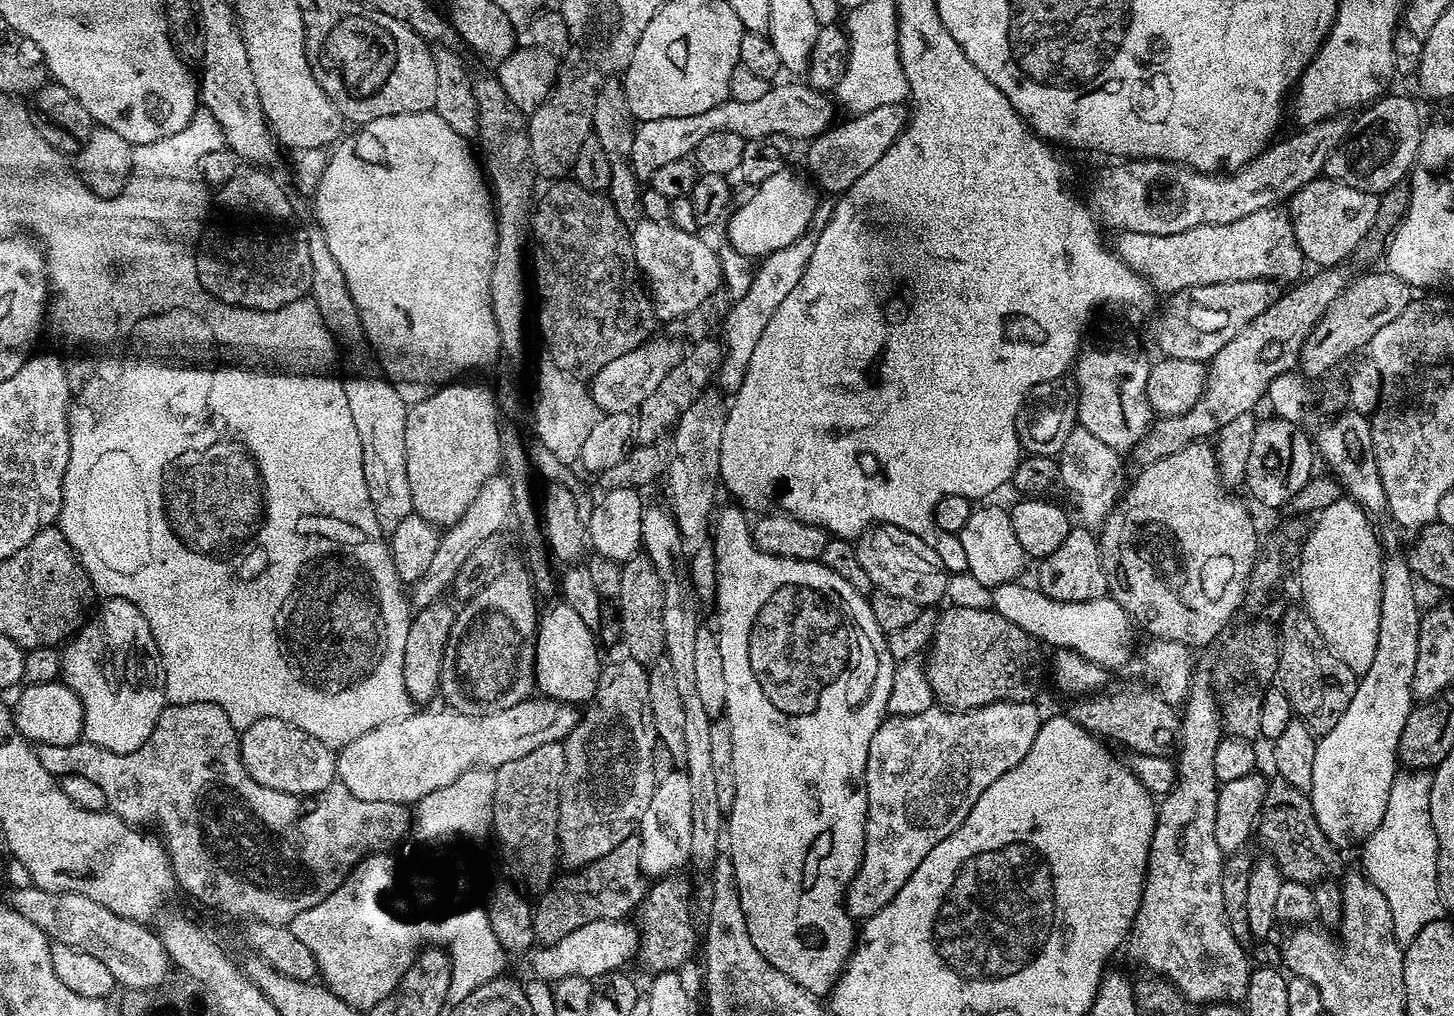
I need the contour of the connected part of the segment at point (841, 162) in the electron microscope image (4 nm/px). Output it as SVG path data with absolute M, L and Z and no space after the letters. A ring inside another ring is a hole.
M891 103L877 109L855 115L847 124L833 125L809 143L808 162L821 186L835 194L848 190L878 162L886 150L907 127L908 110L904 104Z

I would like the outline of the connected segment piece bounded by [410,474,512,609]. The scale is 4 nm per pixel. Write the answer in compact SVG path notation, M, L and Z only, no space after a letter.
M503 474L494 475L481 486L478 494L474 494L474 500L470 502L470 506L466 506L466 512L456 522L443 529L438 542L438 550L434 550L434 558L430 558L426 570L416 579L416 583L411 585L411 607L413 609L425 608L439 599L448 587L453 587L456 584L458 570L462 570L462 562L466 562L466 558L470 558L470 554L478 546L482 546L482 542L493 539L497 535L496 531L507 520L509 523L511 516L510 482Z

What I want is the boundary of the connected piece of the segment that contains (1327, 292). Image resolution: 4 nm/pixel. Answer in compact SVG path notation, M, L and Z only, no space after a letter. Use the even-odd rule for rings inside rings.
M1328 266L1323 270L1316 270L1312 277L1309 275L1293 283L1289 287L1292 289L1289 292L1287 289L1276 299L1274 306L1270 306L1270 310L1258 314L1258 318L1254 318L1254 322L1250 322L1246 330L1234 334L1234 338L1230 338L1230 342L1226 342L1226 346L1222 346L1222 350L1218 350L1218 354L1214 354L1214 358L1207 365L1208 387L1204 390L1204 397L1193 408L1186 410L1186 414L1165 416L1153 423L1152 428L1144 435L1143 441L1134 449L1134 456L1140 459L1139 463L1141 465L1153 464L1155 460L1166 458L1170 454L1178 454L1178 450L1182 450L1187 444L1195 444L1205 438L1215 437L1220 428L1226 426L1226 422L1234 422L1234 418L1252 412L1255 404L1267 397L1270 382L1274 382L1274 378L1282 374L1293 371L1299 365L1302 346L1306 338L1314 330L1319 319L1326 314L1330 304L1344 292L1346 279L1344 280L1340 270L1339 267Z

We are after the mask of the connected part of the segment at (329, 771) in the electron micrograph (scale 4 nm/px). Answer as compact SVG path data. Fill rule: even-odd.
M262 718L249 728L239 733L240 760L246 766L246 774L254 778L262 786L270 786L270 790L282 790L295 796L313 796L315 792L326 790L336 780L336 762L333 749L323 744L314 734L306 734L306 730L298 730L290 722L282 722L274 718Z

